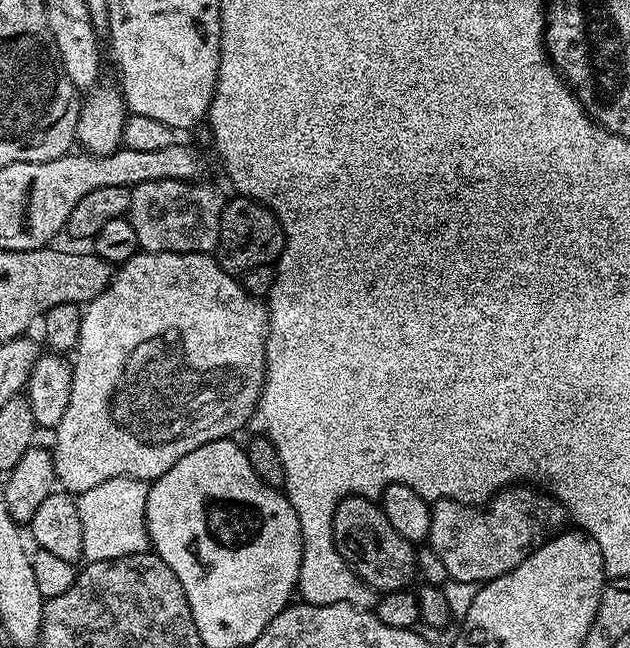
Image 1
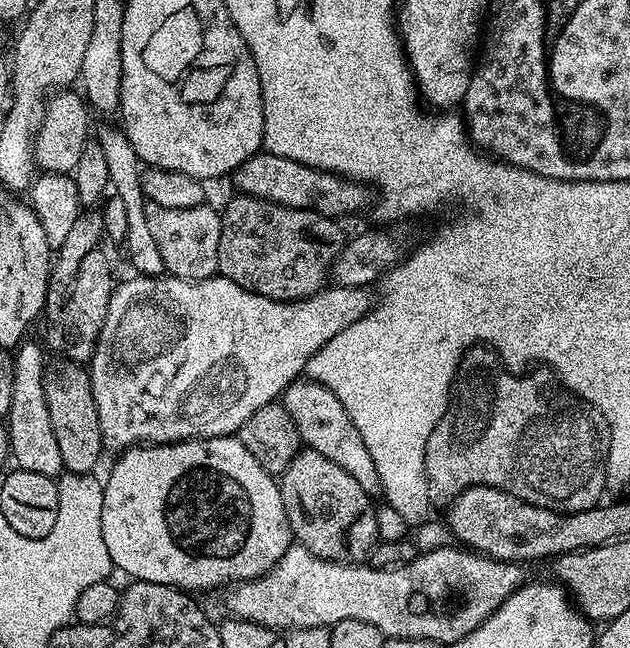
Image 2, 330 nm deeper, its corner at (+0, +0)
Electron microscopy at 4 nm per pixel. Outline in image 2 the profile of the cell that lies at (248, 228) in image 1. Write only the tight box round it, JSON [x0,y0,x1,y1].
[219,194,346,300]

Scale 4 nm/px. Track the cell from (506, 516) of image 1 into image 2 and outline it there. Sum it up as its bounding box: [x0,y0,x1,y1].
[424,346,612,512]

